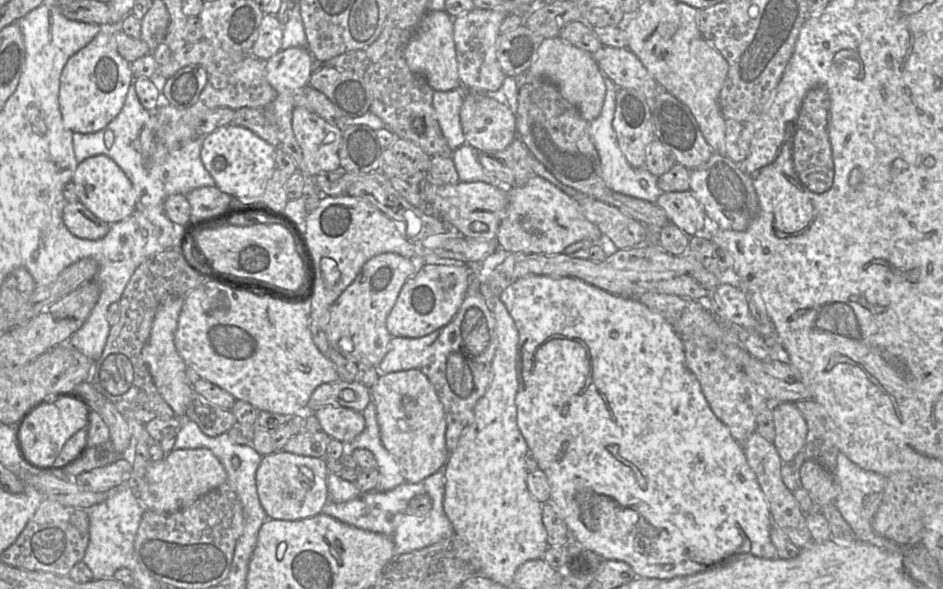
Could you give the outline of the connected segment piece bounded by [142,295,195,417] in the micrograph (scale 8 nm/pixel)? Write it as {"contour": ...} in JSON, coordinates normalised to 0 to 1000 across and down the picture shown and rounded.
{"contour":[[[176,503],[164,533],[158,574],[151,593],[151,608],[155,616],[162,649],[186,706],[197,708],[196,699],[204,667],[207,667],[198,640],[198,621],[190,603],[185,572],[189,542],[195,514],[195,504]]]}

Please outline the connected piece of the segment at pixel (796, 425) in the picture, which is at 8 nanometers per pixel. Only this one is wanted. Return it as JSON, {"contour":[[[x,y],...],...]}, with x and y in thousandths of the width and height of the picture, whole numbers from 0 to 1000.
{"contour":[[[820,684],[818,689],[822,725],[820,754],[830,786],[838,786],[854,757],[856,718],[842,684]]]}

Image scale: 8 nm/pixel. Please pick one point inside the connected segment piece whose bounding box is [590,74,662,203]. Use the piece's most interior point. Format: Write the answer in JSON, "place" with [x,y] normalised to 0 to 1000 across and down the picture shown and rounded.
{"place":[655,297]}

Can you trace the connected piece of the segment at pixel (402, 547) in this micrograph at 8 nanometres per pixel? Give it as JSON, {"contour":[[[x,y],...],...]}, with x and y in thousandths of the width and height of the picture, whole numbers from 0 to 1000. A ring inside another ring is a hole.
{"contour":[[[470,798],[463,800],[445,820],[428,820],[413,834],[384,837],[378,847],[355,854],[348,851],[341,871],[378,896],[407,907],[418,922],[418,944],[431,941],[459,925],[480,908],[479,890],[470,862],[472,808]],[[453,837],[458,851],[456,868],[451,876],[432,873],[436,846]]]}

